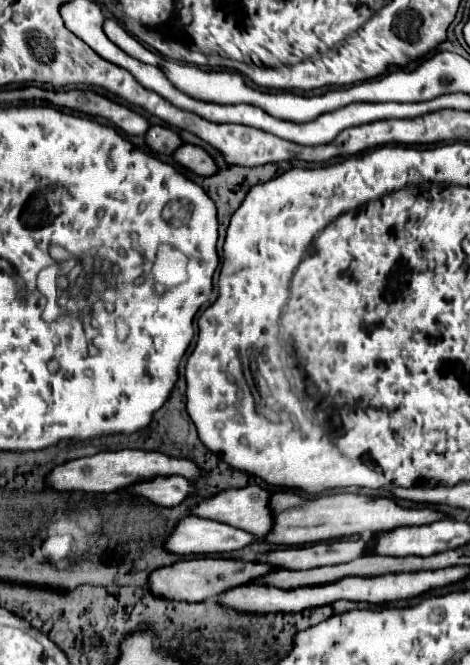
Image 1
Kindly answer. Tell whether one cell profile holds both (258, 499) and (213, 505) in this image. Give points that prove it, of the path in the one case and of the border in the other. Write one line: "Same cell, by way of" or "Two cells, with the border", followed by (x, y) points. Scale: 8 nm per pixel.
Same cell, by way of (235, 505)

